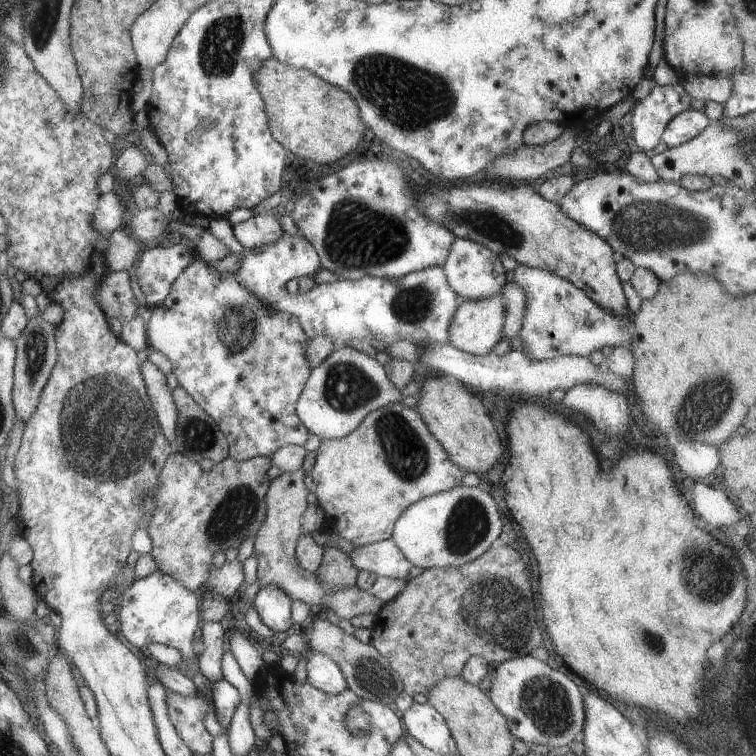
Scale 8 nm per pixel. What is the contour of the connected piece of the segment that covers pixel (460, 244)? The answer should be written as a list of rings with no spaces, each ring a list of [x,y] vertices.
[[[454,237],[447,258],[442,264],[449,288],[464,299],[480,299],[502,290],[506,270],[498,255],[469,239]]]

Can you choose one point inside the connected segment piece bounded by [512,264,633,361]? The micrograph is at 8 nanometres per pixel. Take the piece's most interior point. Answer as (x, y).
(559, 319)

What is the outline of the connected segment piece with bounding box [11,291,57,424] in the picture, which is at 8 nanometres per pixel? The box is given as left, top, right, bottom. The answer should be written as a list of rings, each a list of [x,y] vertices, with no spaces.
[[[44,291],[34,297],[38,314],[28,319],[21,334],[14,340],[16,355],[13,367],[13,384],[11,389],[14,420],[25,424],[37,406],[42,388],[48,381],[51,369],[56,359],[56,344],[54,339],[55,325],[45,318],[48,304],[51,302]]]

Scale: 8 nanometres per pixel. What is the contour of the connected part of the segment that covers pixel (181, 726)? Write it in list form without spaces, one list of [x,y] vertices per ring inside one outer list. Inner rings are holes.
[[[166,690],[164,703],[167,716],[177,731],[179,738],[185,743],[193,755],[209,755],[213,737],[204,727],[204,716],[210,709],[203,695],[181,696]]]

